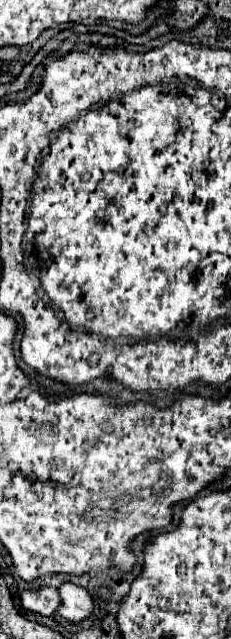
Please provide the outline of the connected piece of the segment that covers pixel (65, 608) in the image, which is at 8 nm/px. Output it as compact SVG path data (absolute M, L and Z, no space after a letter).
M67 581L59 587L59 593L61 593L61 603L59 603L59 609L57 613L73 623L79 623L81 619L87 619L93 611L93 599L91 595L87 593L87 589Z

